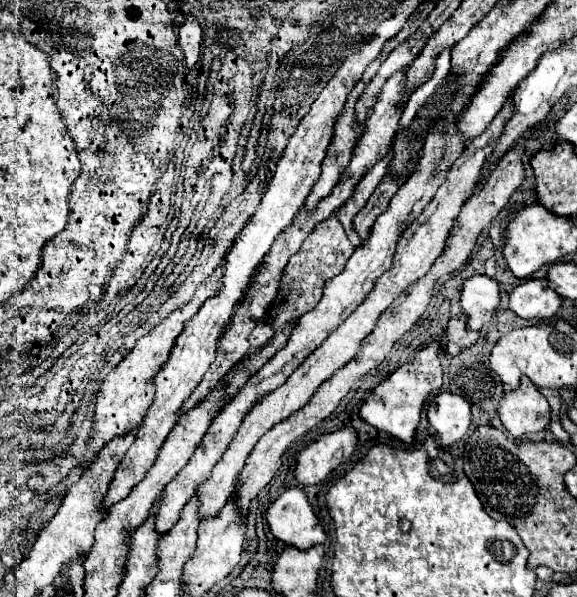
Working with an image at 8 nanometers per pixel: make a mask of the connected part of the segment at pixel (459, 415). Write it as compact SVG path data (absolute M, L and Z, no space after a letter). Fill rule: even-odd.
M440 392L426 410L438 446L456 444L470 428L470 404L452 392Z

